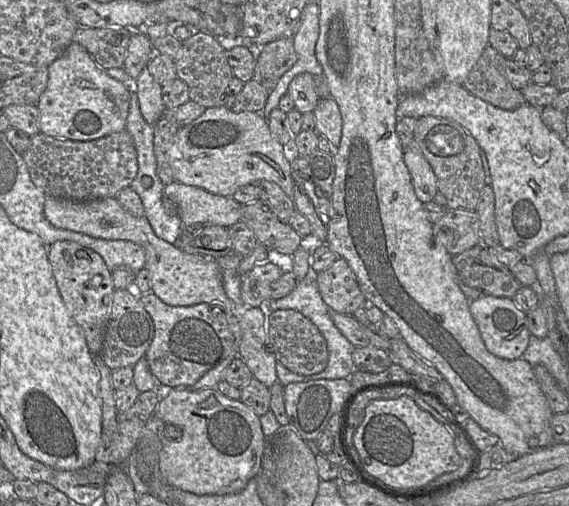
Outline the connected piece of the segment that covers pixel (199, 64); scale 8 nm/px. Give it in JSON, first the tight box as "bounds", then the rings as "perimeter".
{"bounds":[174,31,234,108],"perimeter":[[[197,31],[182,41],[181,49],[174,59],[176,75],[187,84],[190,100],[205,108],[225,105],[226,89],[234,77],[226,51],[214,35],[204,31]]]}

